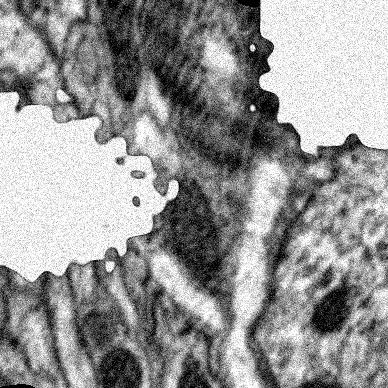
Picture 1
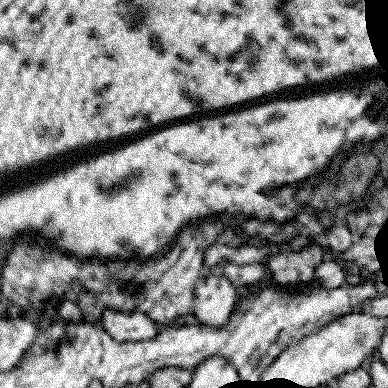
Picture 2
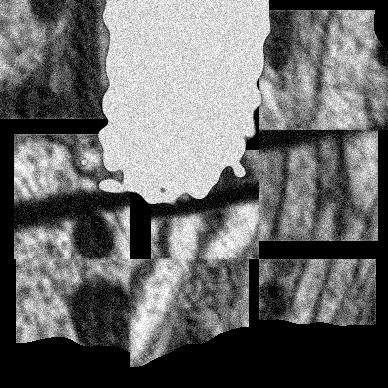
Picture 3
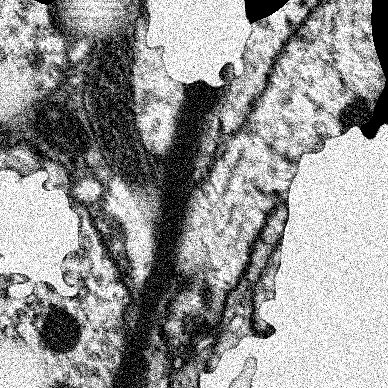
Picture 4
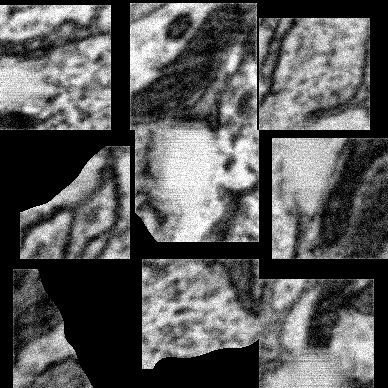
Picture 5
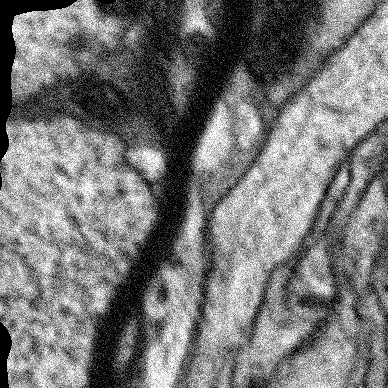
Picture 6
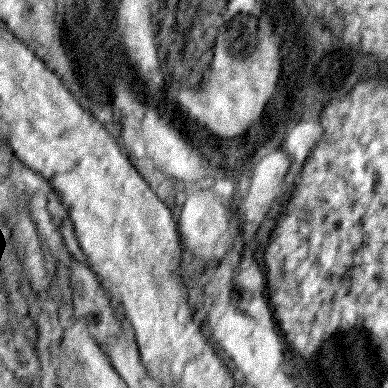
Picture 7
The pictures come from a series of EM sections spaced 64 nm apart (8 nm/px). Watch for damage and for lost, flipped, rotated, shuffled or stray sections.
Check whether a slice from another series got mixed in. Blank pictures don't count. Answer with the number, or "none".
2

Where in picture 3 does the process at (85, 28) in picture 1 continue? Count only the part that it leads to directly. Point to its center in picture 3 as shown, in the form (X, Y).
(309, 33)

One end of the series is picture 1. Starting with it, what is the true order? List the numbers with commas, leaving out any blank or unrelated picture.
1, 3, 4, 5, 6, 7

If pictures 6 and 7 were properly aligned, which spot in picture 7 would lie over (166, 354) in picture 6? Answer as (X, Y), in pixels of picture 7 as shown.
(250, 342)

